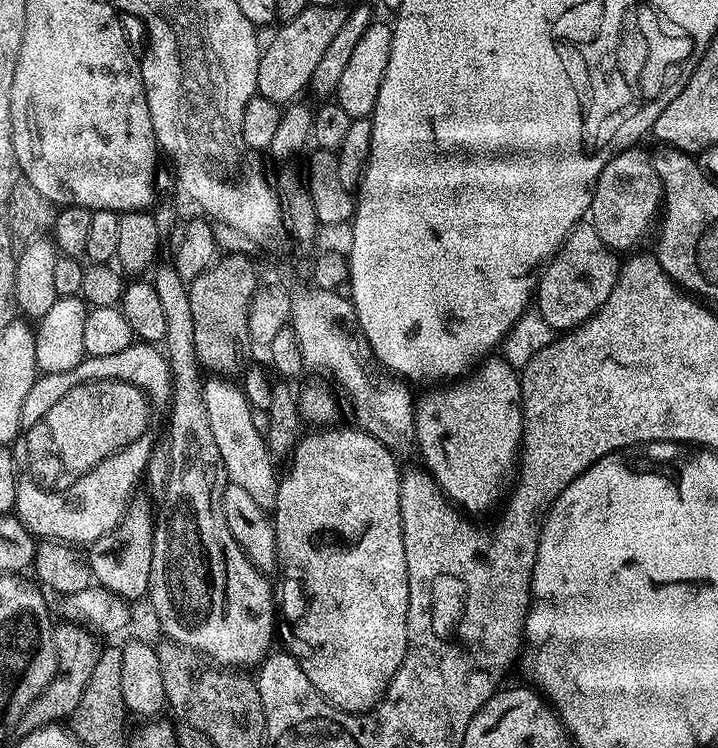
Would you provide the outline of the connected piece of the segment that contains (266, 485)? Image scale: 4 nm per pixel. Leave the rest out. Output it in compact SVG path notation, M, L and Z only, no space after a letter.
M228 378L205 379L202 384L206 418L210 418L210 431L214 434L214 443L218 445L218 454L222 454L224 473L231 483L242 486L258 506L266 510L275 509L278 471L272 465L273 453L266 445L265 437L254 426L254 411L239 383L231 384Z

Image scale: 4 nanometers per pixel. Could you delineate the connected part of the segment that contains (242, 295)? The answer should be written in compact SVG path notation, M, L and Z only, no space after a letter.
M229 252L221 255L198 278L188 284L190 311L194 318L194 346L196 358L214 374L228 374L240 360L244 344L249 343L248 319L252 299L256 297L260 276L251 255Z

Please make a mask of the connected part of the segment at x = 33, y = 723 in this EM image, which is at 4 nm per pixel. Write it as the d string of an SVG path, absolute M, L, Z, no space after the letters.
M66 622L62 626L62 628L57 627L54 632L58 653L58 675L52 679L50 686L46 686L46 690L28 707L26 714L20 719L19 727L24 732L33 732L35 728L43 728L45 724L64 722L64 719L74 717L94 666L98 663L102 648L100 644L96 645L97 637L79 625Z

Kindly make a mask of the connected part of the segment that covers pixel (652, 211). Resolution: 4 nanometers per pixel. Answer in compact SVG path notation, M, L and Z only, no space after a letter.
M628 146L608 159L602 174L596 179L596 188L592 192L590 222L594 230L598 230L598 238L602 238L604 245L613 253L628 252L631 248L638 247L647 238L652 223L654 228L662 212L663 199L664 187L652 165L652 156L644 153L640 148Z

